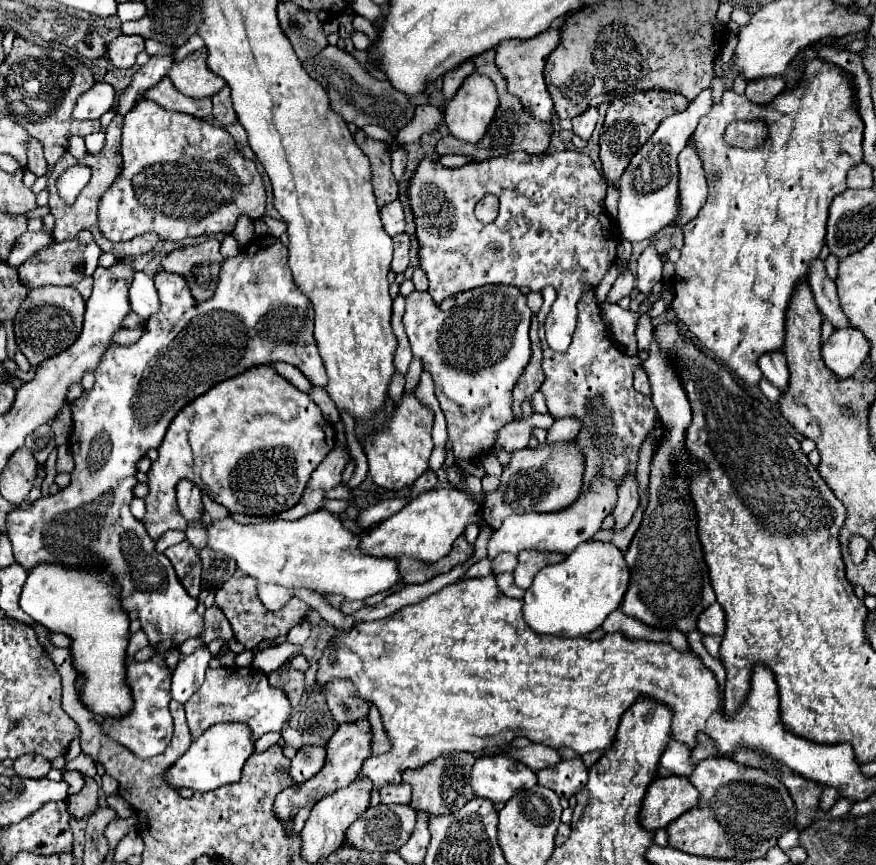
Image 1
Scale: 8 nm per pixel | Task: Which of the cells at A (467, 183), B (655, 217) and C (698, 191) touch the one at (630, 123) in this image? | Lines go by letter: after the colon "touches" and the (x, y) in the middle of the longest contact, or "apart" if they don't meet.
A: touches (604, 176)
B: touches (648, 139)
C: apart

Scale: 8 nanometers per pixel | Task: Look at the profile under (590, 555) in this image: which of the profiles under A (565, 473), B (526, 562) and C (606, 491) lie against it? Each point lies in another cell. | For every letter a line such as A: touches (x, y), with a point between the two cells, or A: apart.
A: apart
B: touches (541, 569)
C: touches (576, 547)

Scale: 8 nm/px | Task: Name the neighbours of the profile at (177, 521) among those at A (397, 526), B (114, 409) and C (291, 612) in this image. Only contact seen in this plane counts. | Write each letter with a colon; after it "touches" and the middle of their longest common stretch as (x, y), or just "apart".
A: apart
B: touches (205, 393)
C: apart

